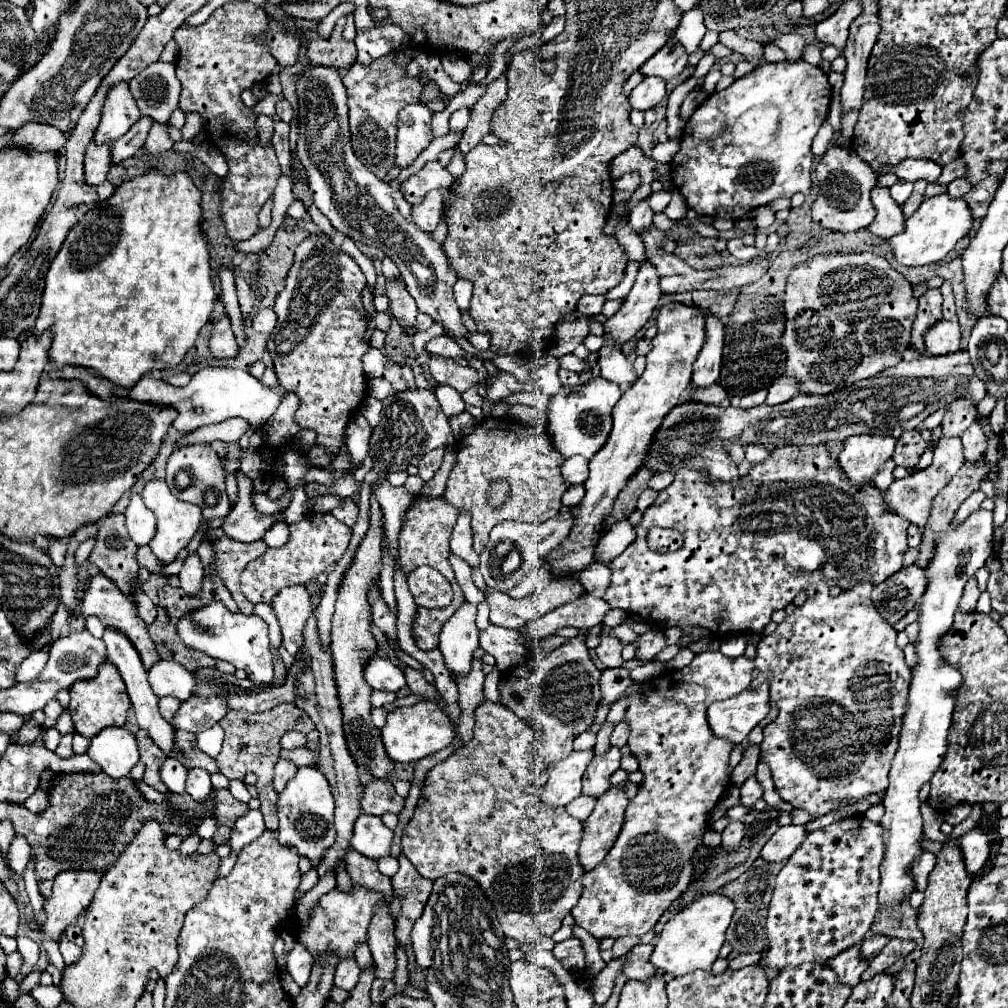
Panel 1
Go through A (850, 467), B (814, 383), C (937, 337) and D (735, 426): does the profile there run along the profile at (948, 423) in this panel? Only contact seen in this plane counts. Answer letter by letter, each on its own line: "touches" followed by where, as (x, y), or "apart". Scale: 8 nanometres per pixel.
A: apart
B: apart
C: apart
D: touches (955, 399)

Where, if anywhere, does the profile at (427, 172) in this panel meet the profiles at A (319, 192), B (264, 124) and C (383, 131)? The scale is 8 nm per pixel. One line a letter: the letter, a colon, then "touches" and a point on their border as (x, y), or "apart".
A: touches (403, 195)
B: apart
C: apart

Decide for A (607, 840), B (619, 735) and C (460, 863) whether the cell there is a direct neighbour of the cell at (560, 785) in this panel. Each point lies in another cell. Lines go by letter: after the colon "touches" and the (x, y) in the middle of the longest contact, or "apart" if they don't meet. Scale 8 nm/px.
A: apart
B: apart
C: touches (542, 793)

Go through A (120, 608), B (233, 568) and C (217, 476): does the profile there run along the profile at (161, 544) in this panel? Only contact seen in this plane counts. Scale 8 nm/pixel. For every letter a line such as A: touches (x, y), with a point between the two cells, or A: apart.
A: apart
B: apart
C: touches (183, 501)

